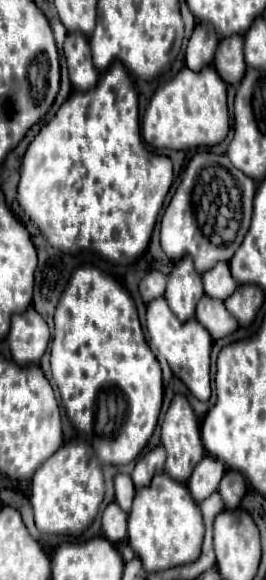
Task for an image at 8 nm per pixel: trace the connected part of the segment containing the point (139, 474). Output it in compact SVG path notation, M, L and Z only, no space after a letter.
M157 445L155 449L151 449L149 453L145 453L137 463L135 463L135 469L131 473L131 479L135 483L135 487L145 487L149 485L151 477L155 473L161 473L163 471L163 465L165 465L165 449L163 445Z

